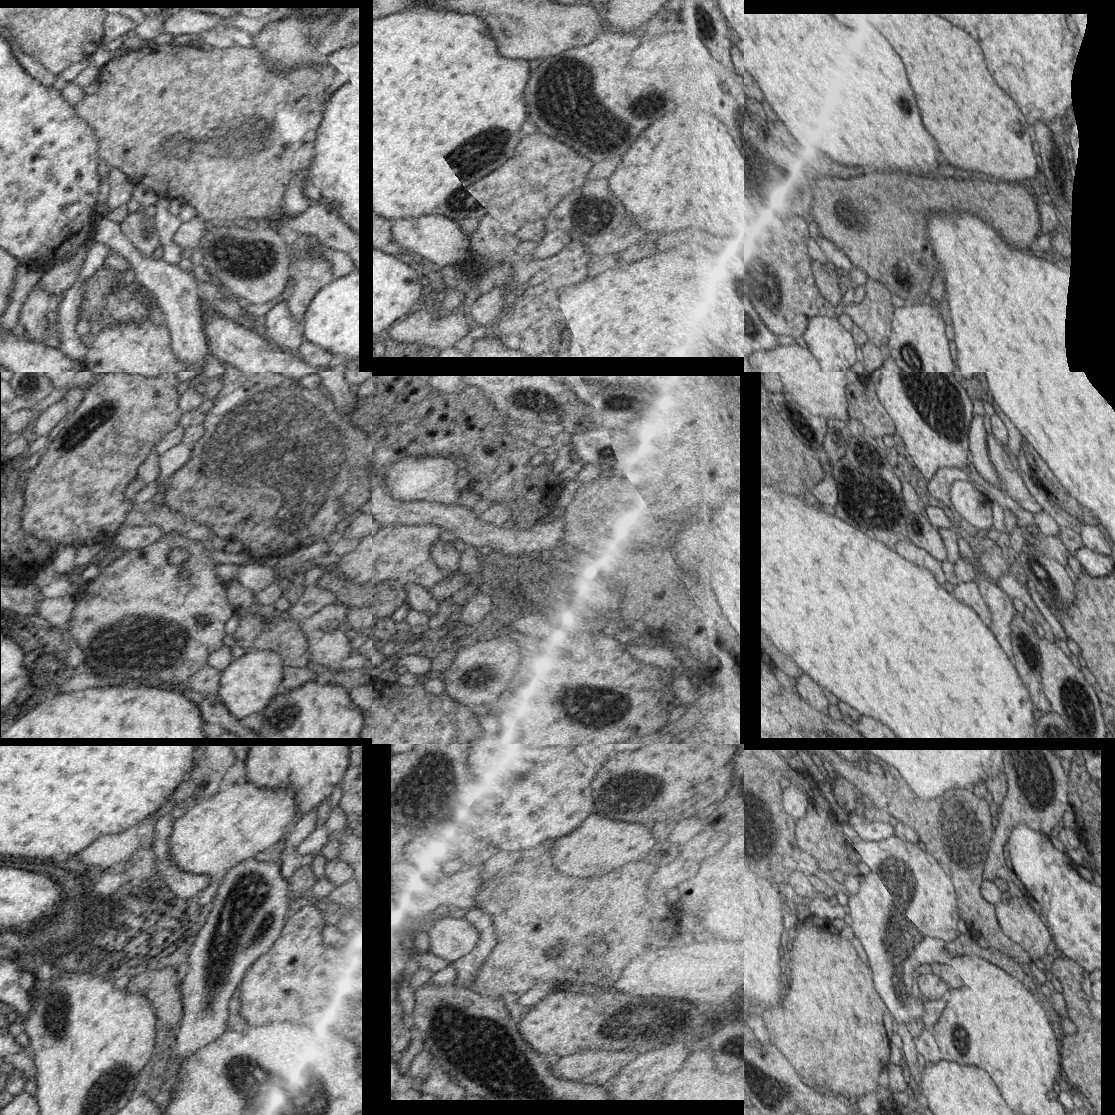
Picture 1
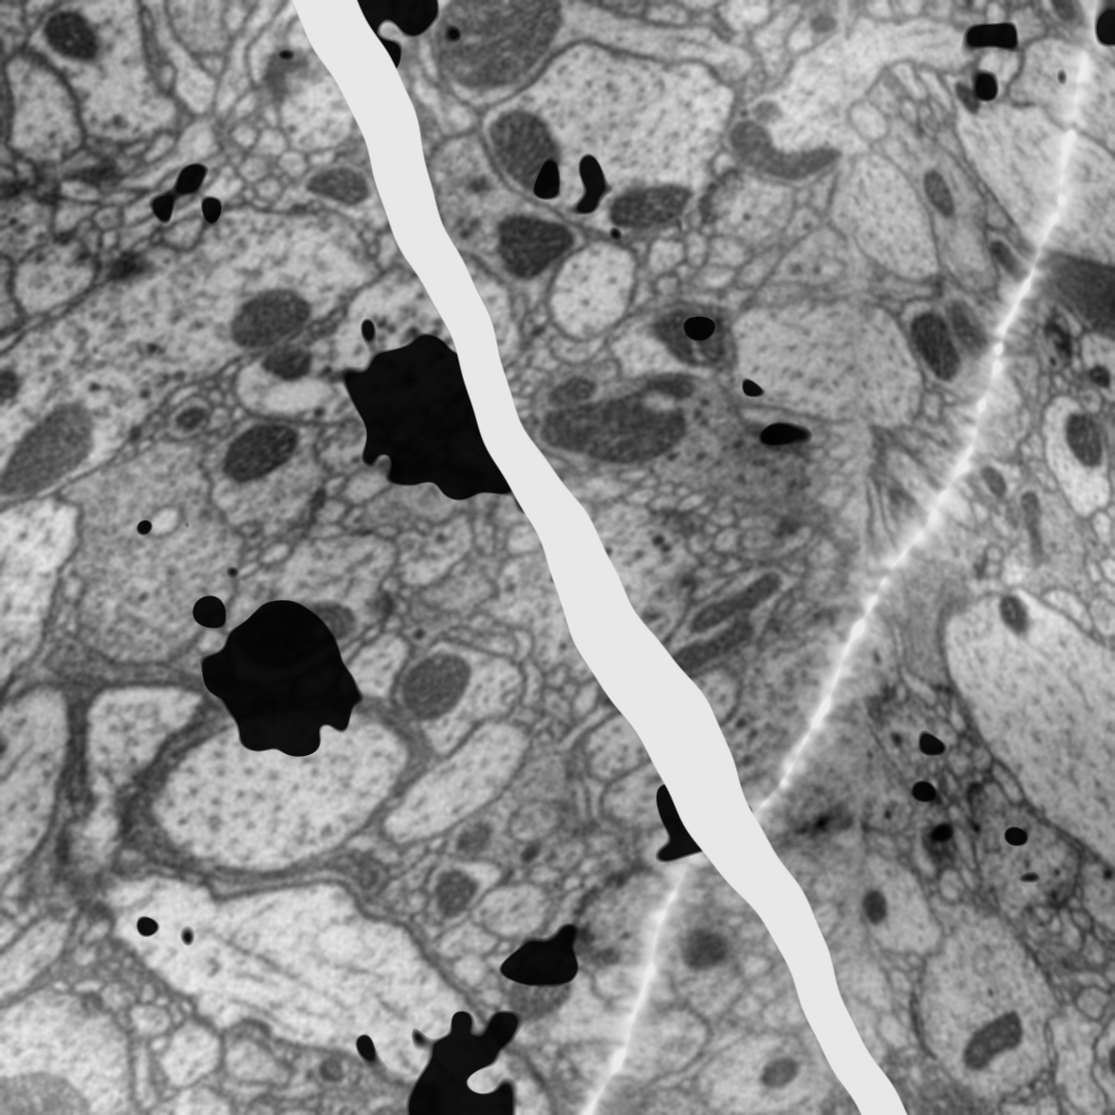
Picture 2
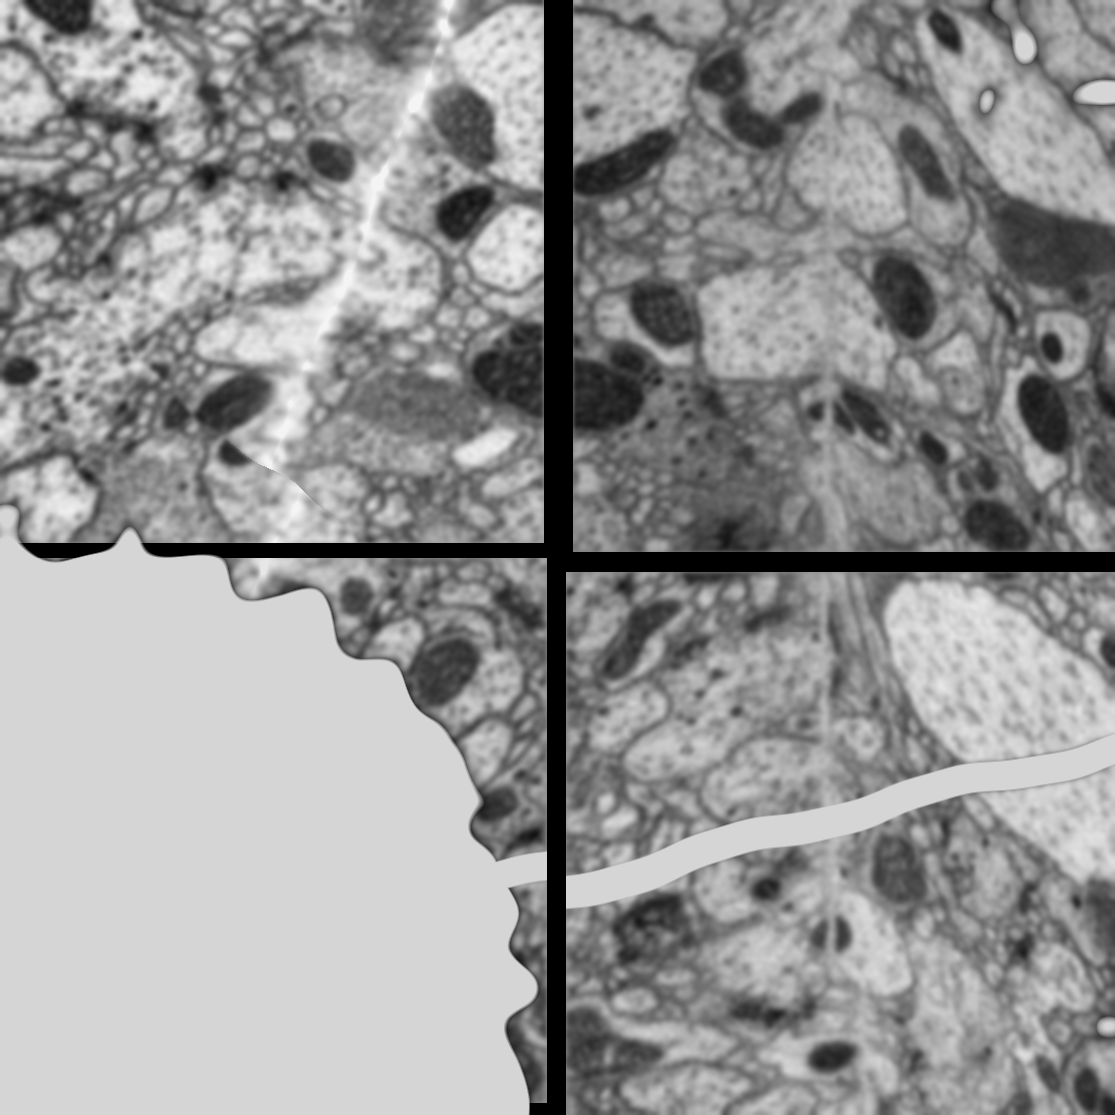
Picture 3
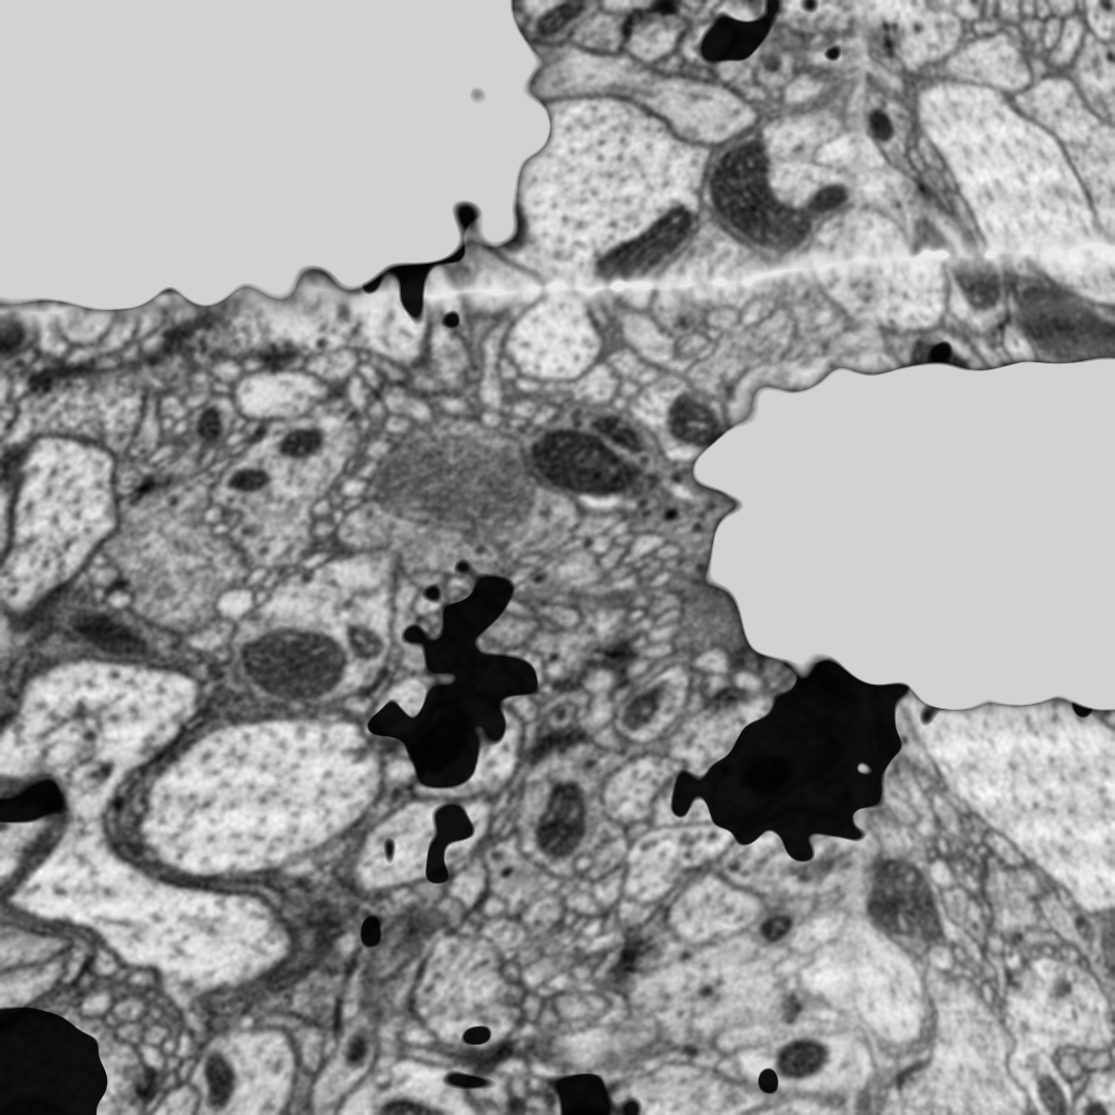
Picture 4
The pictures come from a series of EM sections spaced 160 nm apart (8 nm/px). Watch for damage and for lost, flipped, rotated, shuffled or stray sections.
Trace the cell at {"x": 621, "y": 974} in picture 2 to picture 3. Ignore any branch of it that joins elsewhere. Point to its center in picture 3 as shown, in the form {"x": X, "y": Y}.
{"x": 644, "y": 1001}

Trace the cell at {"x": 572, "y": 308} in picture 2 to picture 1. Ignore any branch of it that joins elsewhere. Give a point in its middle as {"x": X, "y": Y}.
{"x": 352, "y": 316}

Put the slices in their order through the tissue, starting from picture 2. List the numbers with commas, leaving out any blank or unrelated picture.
2, 3, 4, 1

